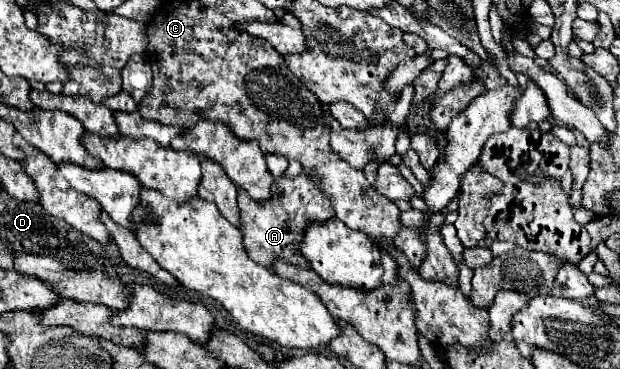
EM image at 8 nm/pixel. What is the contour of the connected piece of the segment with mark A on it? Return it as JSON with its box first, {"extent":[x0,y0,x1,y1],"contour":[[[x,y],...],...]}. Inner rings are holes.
{"extent":[237,171,333,267],"contour":[[[301,171],[297,177],[279,177],[277,183],[273,183],[273,197],[267,201],[253,201],[243,189],[239,189],[237,207],[243,245],[249,257],[265,267],[273,267],[277,257],[291,265],[309,267],[309,261],[299,251],[303,231],[309,221],[327,221],[333,217],[333,203],[317,187],[315,175],[307,175],[305,171]]]}

